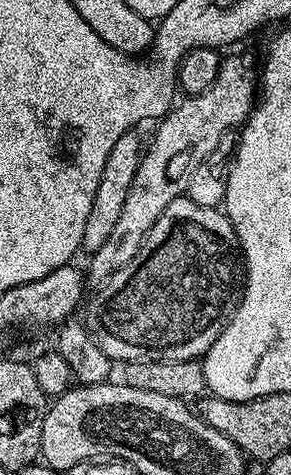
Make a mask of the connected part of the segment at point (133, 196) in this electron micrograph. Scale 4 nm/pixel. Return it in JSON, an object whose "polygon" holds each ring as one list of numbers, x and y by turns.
{"polygon":[[225,56,221,59,221,67,211,88,182,97,182,102,180,99,169,113,156,123,157,131,144,147,141,163,127,192,127,200,123,200,123,213,119,215,115,229,98,250,88,255,87,282,90,287,100,286,119,268,135,260,142,244,145,243,145,237,149,235,155,220,159,220,167,204,171,204,188,191,195,168,203,164,204,158,215,149,219,140,223,140,223,136,227,136,229,130,244,127,249,121,258,94,259,74,255,66,253,70,252,56]]}

